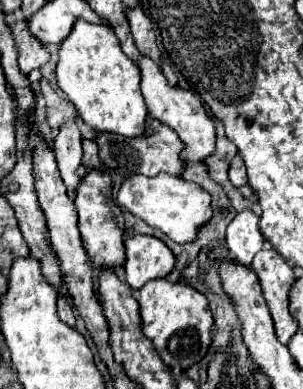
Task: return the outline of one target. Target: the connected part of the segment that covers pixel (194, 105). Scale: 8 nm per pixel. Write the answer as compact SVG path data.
M140 56L138 58L138 66L142 70L142 94L146 98L146 104L148 104L148 114L156 120L160 120L162 124L170 126L178 138L182 140L184 144L184 152L182 152L182 158L186 162L204 162L216 148L216 136L214 136L214 122L208 118L204 106L202 106L202 100L190 92L190 90L184 90L180 86L170 86L166 76L162 74L162 70L158 68L158 64L148 58L148 56Z

